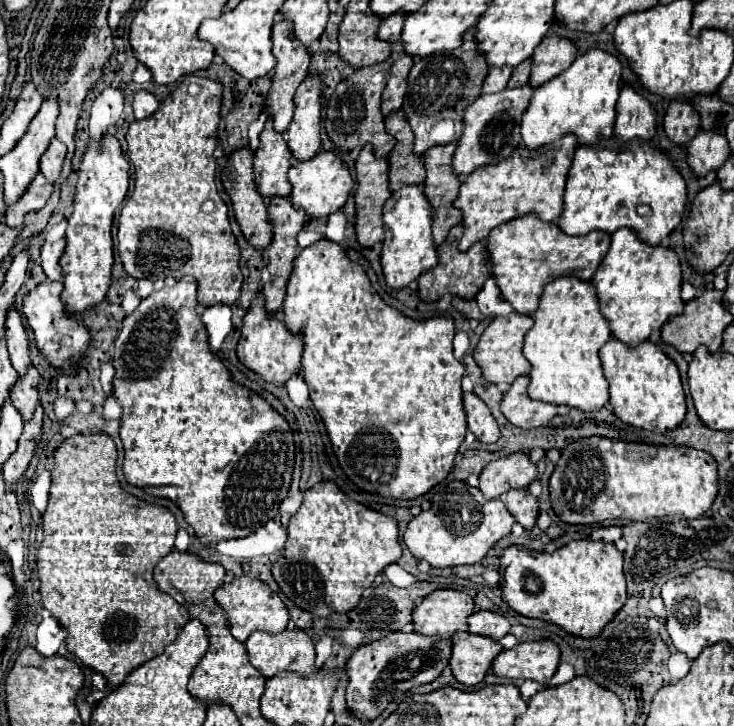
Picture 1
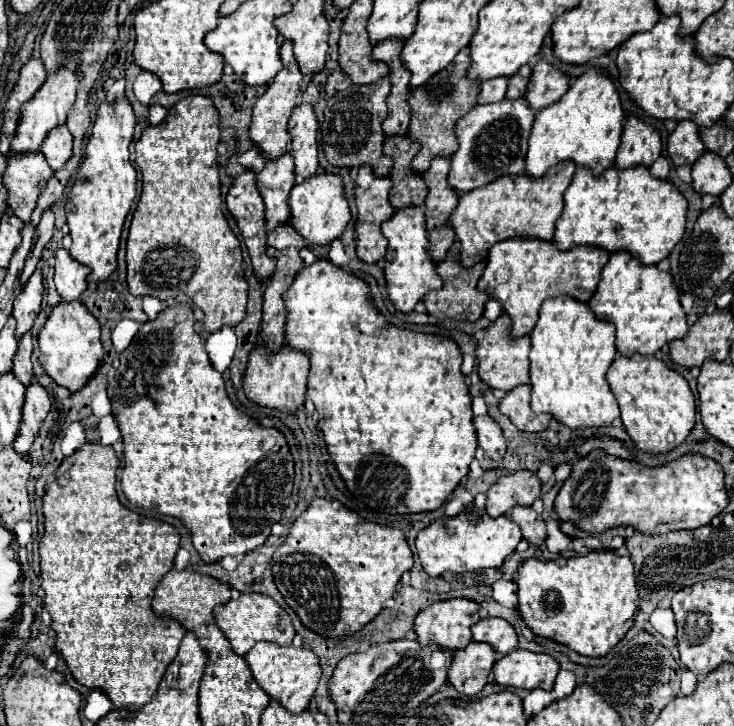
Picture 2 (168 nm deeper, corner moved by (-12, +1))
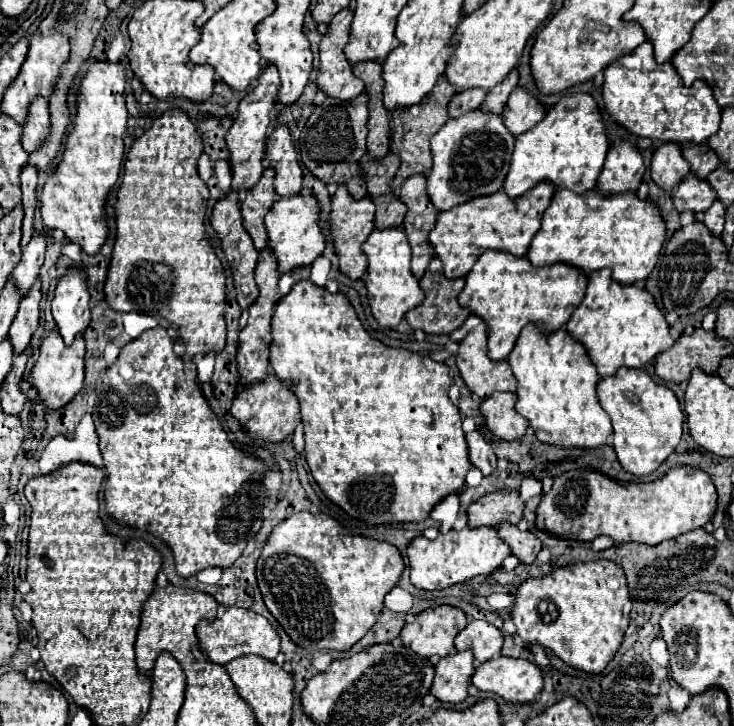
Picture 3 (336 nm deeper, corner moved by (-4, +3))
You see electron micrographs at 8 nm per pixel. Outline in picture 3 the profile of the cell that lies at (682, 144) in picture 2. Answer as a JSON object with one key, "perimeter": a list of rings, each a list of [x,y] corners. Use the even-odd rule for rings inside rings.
{"perimeter":[[[674,143],[658,147],[650,163],[650,177],[660,189],[670,193],[688,173],[688,163],[684,163],[680,147]]]}

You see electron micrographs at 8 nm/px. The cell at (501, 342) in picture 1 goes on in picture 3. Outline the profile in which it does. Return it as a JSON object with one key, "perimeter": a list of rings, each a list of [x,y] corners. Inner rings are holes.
{"perimeter":[[[480,323],[464,337],[464,341],[460,341],[456,355],[456,365],[466,387],[482,399],[494,391],[516,391],[516,379],[510,365],[506,361],[492,363],[488,359],[486,337],[484,323]]]}

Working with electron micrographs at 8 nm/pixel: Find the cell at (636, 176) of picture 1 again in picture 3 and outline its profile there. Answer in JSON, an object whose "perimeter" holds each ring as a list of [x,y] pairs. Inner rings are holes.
{"perimeter":[[[596,189],[588,191],[588,195],[556,191],[550,207],[544,211],[542,227],[532,239],[526,257],[536,267],[566,263],[586,275],[598,269],[610,269],[616,283],[632,285],[650,275],[658,261],[664,237],[666,225],[660,211],[652,201],[640,201],[636,193],[604,197]]]}

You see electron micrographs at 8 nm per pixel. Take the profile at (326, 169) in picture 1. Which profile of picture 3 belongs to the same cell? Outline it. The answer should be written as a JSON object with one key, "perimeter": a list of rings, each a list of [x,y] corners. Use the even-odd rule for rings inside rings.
{"perimeter":[[[294,195],[292,199],[278,199],[268,215],[264,217],[266,233],[268,233],[268,247],[276,255],[278,261],[278,271],[290,273],[298,267],[308,267],[314,263],[316,257],[322,255],[324,251],[324,235],[320,231],[320,207],[318,199],[314,195]]]}

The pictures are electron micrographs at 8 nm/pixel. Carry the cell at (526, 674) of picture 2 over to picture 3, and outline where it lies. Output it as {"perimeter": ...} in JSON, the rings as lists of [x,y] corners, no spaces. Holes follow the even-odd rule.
{"perimeter":[[[504,655],[494,657],[494,659],[478,665],[474,675],[472,675],[472,685],[476,689],[480,689],[480,691],[494,693],[494,695],[502,697],[510,705],[532,703],[538,697],[538,693],[542,691],[542,687],[544,687],[542,673],[540,673],[540,669],[534,663],[530,663],[526,659],[508,659]]]}

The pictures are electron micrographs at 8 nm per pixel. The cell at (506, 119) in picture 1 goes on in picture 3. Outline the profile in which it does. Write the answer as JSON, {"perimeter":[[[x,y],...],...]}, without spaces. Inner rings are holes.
{"perimeter":[[[478,109],[462,115],[460,119],[448,119],[430,139],[430,151],[434,165],[426,177],[426,187],[436,211],[442,213],[460,203],[466,203],[468,199],[492,195],[502,189],[504,175],[508,173],[508,163],[514,151],[514,135],[508,135],[500,115]]]}

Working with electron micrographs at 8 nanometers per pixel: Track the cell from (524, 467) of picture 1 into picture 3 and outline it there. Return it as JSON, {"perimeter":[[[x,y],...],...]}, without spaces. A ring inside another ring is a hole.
{"perimeter":[[[496,491],[480,497],[468,507],[468,527],[494,527],[500,523],[518,525],[524,503],[516,491]]]}

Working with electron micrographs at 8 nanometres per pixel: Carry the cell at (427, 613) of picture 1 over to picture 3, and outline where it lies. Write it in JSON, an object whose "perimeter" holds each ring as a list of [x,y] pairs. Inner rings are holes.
{"perimeter":[[[440,605],[422,611],[412,623],[406,623],[400,631],[402,645],[416,655],[436,659],[454,653],[454,639],[468,623],[466,615],[450,605]]]}

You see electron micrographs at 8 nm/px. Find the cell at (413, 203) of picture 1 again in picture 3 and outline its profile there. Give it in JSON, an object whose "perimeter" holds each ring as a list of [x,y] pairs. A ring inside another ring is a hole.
{"perimeter":[[[392,229],[392,231],[372,231],[372,235],[362,245],[364,255],[368,257],[368,269],[366,269],[366,289],[368,289],[368,303],[372,309],[374,319],[380,327],[396,329],[396,325],[402,321],[402,317],[412,309],[418,307],[424,301],[424,293],[416,281],[416,277],[410,273],[410,247],[408,239],[404,235],[404,229]]]}

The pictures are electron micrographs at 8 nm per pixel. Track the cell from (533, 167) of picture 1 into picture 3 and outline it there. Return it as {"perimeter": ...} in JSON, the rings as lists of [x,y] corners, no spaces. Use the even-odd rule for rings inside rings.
{"perimeter":[[[540,183],[540,187],[534,187],[526,195],[526,199],[508,199],[504,191],[498,191],[496,195],[470,199],[460,207],[442,211],[436,219],[436,227],[428,235],[428,245],[442,261],[446,279],[466,277],[476,259],[488,249],[506,251],[514,257],[524,257],[528,253],[532,237],[540,229],[542,213],[548,209],[552,195],[552,187],[548,187],[548,183]]]}

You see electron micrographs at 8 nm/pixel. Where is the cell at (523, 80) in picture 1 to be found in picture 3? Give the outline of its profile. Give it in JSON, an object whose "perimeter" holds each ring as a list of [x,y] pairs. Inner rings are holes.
{"perimeter":[[[514,69],[514,71],[510,71],[510,73],[504,77],[502,83],[498,83],[494,89],[490,89],[490,91],[486,93],[486,99],[482,101],[480,111],[500,115],[502,109],[504,109],[504,105],[506,105],[506,101],[508,101],[508,95],[514,91],[516,83],[518,83],[518,71]]]}

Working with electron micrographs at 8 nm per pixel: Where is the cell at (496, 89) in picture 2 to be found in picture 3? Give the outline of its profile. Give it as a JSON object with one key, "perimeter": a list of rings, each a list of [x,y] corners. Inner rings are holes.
{"perimeter":[[[468,89],[468,91],[456,93],[448,103],[448,117],[456,119],[468,111],[478,109],[480,103],[484,101],[484,95],[486,95],[486,91],[480,91],[480,89]]]}

